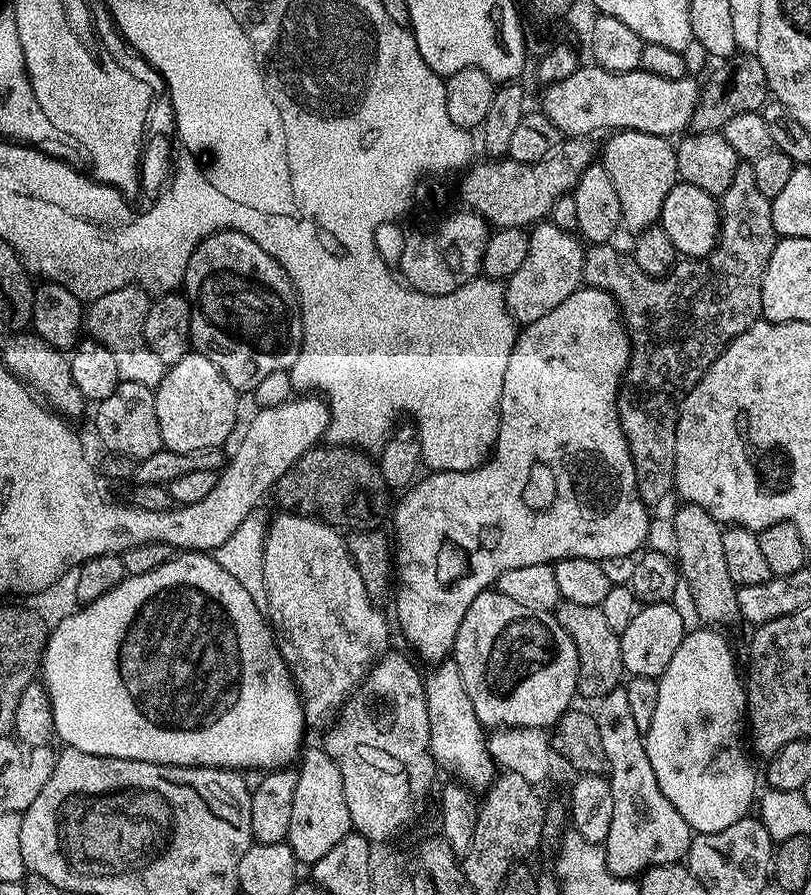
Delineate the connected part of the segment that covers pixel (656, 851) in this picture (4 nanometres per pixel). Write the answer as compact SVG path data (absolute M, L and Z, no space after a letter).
M623 687L603 696L595 705L594 715L598 722L598 734L602 734L606 775L614 794L614 819L610 821L610 834L606 834L602 845L608 869L614 876L636 878L654 866L681 863L688 855L694 833L686 818L682 818L682 814L674 810L670 798L662 794L658 778L654 778L654 769L650 766L650 758L644 749L645 733L640 732L638 722L634 722Z

